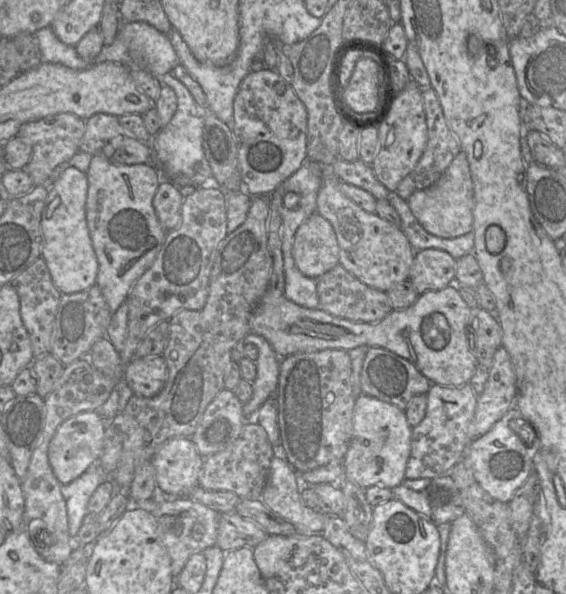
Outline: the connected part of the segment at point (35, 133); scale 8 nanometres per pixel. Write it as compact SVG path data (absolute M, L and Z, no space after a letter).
M58 113L23 124L17 136L29 141L32 154L25 170L29 173L33 185L45 185L52 171L61 163L69 160L79 151L80 141L85 133L85 120L70 113Z

